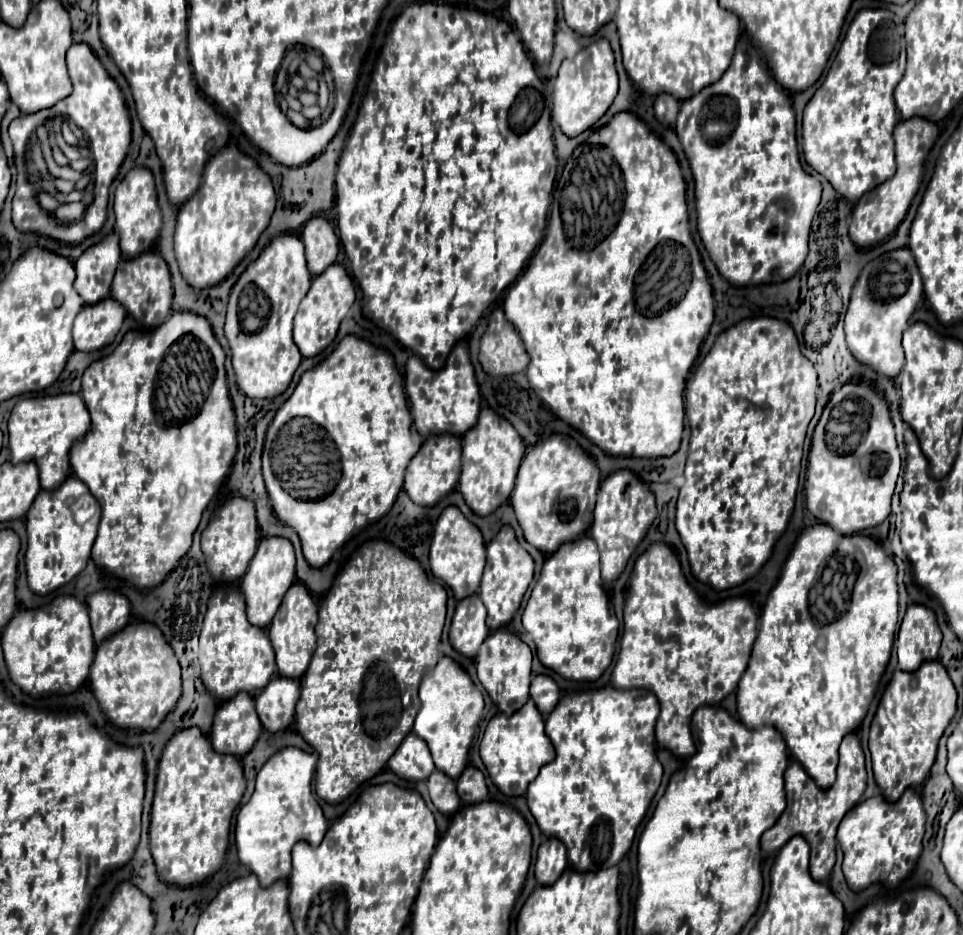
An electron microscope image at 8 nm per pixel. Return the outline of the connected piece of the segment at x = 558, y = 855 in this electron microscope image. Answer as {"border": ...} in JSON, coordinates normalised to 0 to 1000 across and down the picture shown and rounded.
{"border":[[[569,895],[561,906],[557,914],[557,925],[555,925],[555,936],[561,947],[571,947],[582,938],[582,934],[590,927],[590,917],[588,917],[588,906],[582,902],[577,895]]]}

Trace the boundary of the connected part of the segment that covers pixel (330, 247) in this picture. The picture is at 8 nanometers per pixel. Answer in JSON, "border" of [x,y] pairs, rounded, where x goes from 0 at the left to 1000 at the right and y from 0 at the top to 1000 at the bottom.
{"border":[[[324,232],[314,243],[314,258],[318,262],[318,279],[324,294],[332,294],[341,283],[349,279],[351,253],[339,232]]]}

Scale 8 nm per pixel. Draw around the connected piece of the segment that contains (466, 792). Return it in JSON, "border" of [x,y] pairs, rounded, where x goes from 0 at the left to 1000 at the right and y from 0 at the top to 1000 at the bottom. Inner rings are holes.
{"border":[[[486,818],[482,822],[482,827],[474,833],[474,840],[476,840],[476,848],[478,848],[478,855],[482,861],[503,857],[507,850],[503,829],[492,818]]]}

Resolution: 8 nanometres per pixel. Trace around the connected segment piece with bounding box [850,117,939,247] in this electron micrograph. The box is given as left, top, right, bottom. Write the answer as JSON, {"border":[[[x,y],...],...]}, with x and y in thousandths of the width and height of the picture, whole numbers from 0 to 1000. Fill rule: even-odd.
{"border":[[[945,125],[937,127],[928,136],[928,151],[930,151],[930,185],[922,194],[914,196],[906,204],[897,206],[887,224],[885,224],[885,239],[883,239],[883,253],[891,264],[901,264],[918,253],[926,251],[930,243],[937,239],[957,191],[957,179],[964,161],[968,159],[972,144],[975,144],[974,134],[960,127],[960,125]]]}

